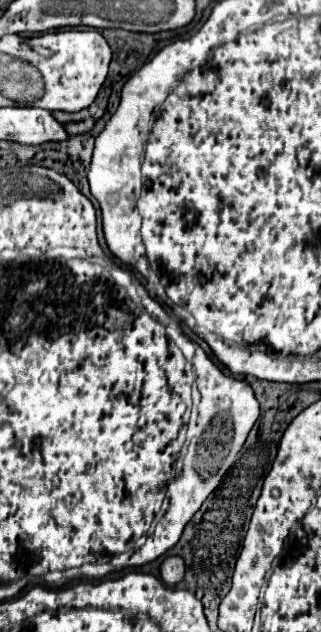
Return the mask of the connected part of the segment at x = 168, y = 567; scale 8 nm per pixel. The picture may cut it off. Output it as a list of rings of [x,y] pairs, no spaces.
[[[168,556],[160,566],[160,576],[170,586],[178,584],[184,578],[184,560],[180,556]]]

